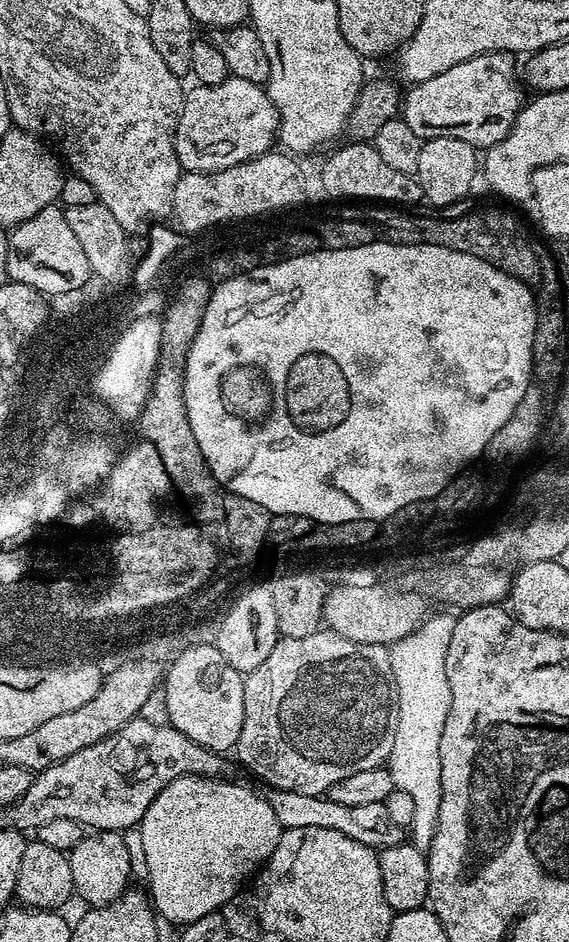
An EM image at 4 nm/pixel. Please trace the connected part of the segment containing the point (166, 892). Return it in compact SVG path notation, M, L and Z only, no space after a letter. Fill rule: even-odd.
M183 776L174 782L170 782L170 786L166 786L166 790L162 790L162 794L158 794L158 798L154 798L154 802L150 802L146 814L139 822L138 831L142 838L144 868L146 873L148 872L148 885L146 885L146 888L150 893L152 907L169 925L178 926L180 924L179 926L187 926L198 922L198 918L206 918L206 914L210 914L214 910L218 910L226 902L230 902L230 898L234 898L236 893L245 887L249 877L268 859L268 855L272 853L274 846L278 846L278 838L282 829L278 818L274 818L274 810L270 810L270 802L263 795L259 796L258 793L251 792L246 785L231 784L228 778Z

